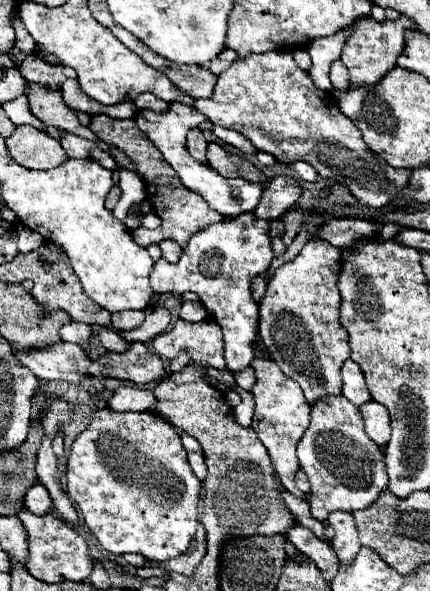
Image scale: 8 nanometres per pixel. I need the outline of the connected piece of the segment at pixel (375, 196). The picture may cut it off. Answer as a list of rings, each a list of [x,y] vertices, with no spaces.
[[[267,51],[259,55],[249,55],[245,59],[237,59],[227,71],[217,77],[215,93],[209,99],[201,99],[195,103],[195,109],[201,111],[213,125],[235,129],[245,135],[259,151],[267,151],[277,157],[281,163],[305,161],[311,163],[321,177],[335,179],[349,187],[349,191],[359,199],[359,203],[375,209],[391,207],[391,203],[401,195],[401,191],[409,185],[411,171],[409,169],[393,169],[389,167],[377,153],[373,153],[365,141],[361,139],[359,129],[351,119],[341,115],[333,93],[325,93],[313,85],[307,71],[299,69],[289,51]]]

